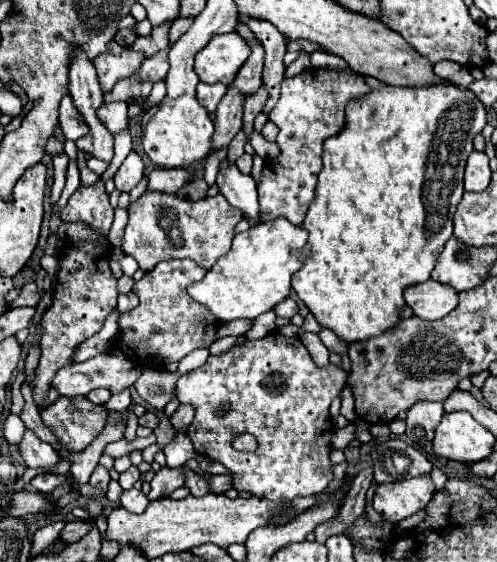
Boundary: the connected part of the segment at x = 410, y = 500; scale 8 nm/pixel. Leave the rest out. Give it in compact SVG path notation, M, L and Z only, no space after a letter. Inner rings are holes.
M429 474L401 480L395 484L379 484L373 498L373 508L383 520L397 524L411 514L423 510L433 498L433 482Z

